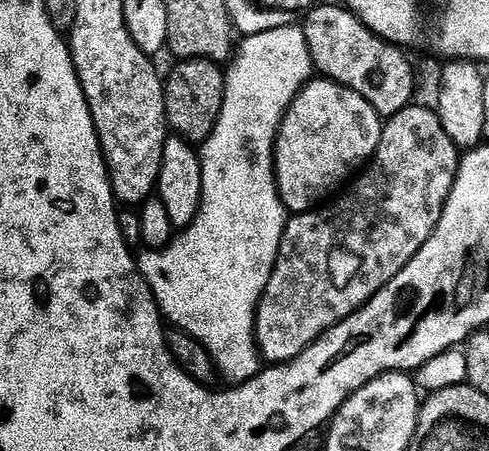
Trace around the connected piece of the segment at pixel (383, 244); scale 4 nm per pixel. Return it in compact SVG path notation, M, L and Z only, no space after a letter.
M418 104L409 105L384 121L383 135L379 141L377 152L366 167L366 170L368 169L367 174L360 173L350 185L335 196L337 198L331 204L327 202L322 205L322 208L308 210L306 214L296 214L288 217L287 227L279 245L279 255L274 262L274 270L270 274L269 284L263 289L262 296L259 298L255 316L256 347L260 357L266 363L282 364L297 357L301 351L307 350L325 331L330 330L337 323L343 322L350 314L354 314L359 307L364 306L381 287L390 284L407 267L409 260L413 260L413 256L417 256L417 252L427 243L429 236L441 220L443 209L449 200L455 177L459 171L460 157L461 150L458 146L455 146L446 132L438 113L434 109L426 110L425 107L418 106Z

